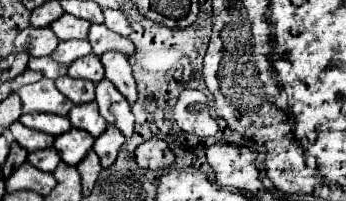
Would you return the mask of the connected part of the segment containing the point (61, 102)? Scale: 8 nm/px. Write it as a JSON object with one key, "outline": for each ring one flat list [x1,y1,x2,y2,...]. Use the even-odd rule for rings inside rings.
{"outline":[[47,78,19,88,17,94,23,102,23,112,53,112,59,116,67,116,73,108,73,102,57,90,53,80]]}

